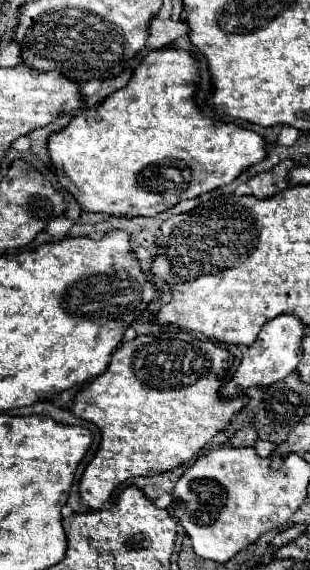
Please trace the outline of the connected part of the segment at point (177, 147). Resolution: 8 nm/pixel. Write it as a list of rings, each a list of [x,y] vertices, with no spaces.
[[[163,47],[149,51],[133,71],[127,87],[109,95],[99,107],[85,109],[71,123],[49,137],[49,155],[59,183],[77,199],[85,211],[153,217],[175,207],[181,199],[195,199],[239,177],[247,167],[267,157],[267,143],[251,129],[213,121],[195,105],[199,63],[185,49]]]

